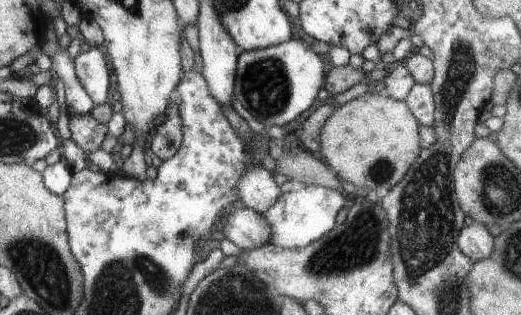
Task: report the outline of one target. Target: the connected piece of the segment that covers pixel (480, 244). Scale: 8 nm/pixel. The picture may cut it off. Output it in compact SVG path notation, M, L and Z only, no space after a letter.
M473 221L459 231L458 244L473 262L492 253L492 235L488 232L488 227L480 222Z

